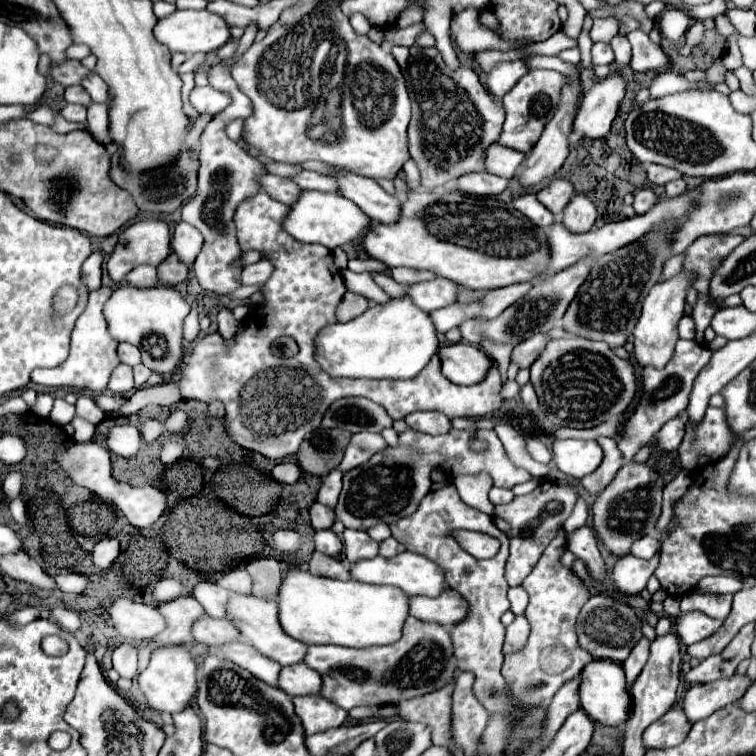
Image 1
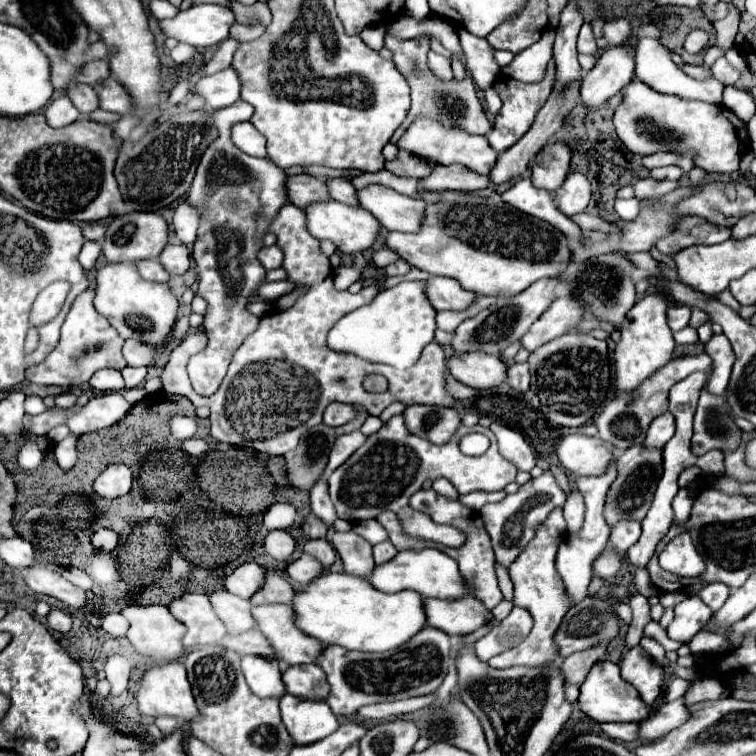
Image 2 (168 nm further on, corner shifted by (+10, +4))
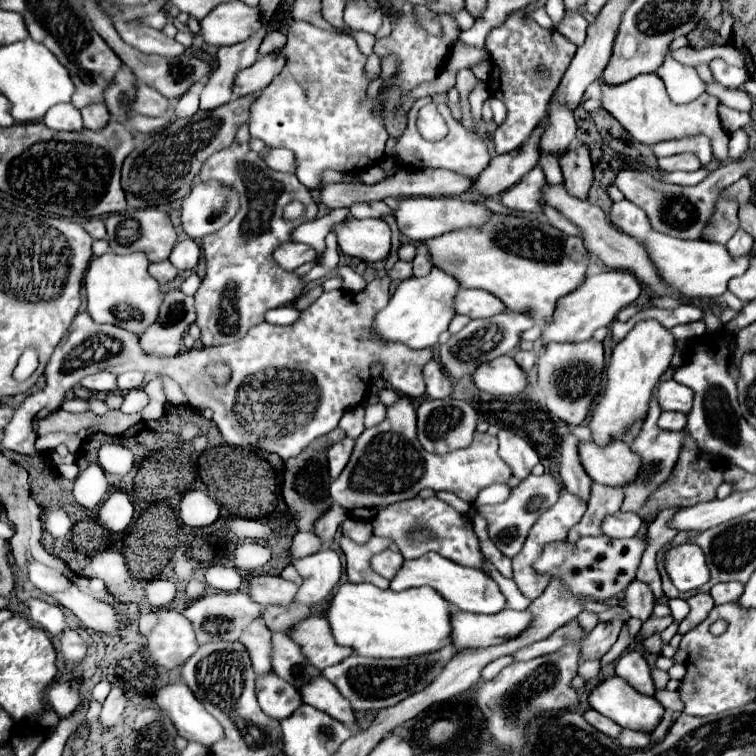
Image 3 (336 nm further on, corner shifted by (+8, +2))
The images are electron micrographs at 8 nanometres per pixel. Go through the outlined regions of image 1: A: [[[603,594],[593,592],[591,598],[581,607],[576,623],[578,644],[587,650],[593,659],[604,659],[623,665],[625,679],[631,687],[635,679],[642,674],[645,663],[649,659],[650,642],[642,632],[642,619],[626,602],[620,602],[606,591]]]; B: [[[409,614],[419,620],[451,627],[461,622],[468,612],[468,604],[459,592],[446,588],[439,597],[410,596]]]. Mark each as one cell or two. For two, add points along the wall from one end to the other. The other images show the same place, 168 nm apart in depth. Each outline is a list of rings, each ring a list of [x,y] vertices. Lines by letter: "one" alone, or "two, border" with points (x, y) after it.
A: two, border (644, 637), (634, 645), (622, 663)
B: one

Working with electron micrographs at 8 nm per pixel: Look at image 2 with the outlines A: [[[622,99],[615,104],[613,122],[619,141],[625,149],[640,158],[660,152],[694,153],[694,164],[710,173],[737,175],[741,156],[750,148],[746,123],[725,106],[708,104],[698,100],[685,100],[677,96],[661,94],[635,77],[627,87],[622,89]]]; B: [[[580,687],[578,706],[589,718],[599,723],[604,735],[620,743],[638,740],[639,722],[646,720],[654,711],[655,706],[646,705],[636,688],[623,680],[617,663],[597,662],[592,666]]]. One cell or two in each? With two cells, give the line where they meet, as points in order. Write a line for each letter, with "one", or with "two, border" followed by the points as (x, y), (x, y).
A: one
B: two, border (599, 723), (614, 721), (634, 721), (638, 723)

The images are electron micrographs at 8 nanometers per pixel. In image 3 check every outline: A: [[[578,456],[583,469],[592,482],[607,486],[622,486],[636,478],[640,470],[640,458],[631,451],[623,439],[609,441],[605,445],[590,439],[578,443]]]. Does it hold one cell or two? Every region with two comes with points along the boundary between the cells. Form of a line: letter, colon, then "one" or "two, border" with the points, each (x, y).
A: one

